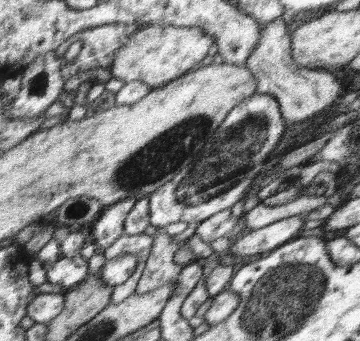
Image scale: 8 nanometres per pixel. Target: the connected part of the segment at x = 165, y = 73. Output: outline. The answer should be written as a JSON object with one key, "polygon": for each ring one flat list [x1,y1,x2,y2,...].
{"polygon":[[141,25,135,34,116,55,115,62,108,69,111,78,124,82,142,81,151,89,171,84,181,76,202,67,200,61,214,47,216,39,200,27,179,27,172,25]]}

